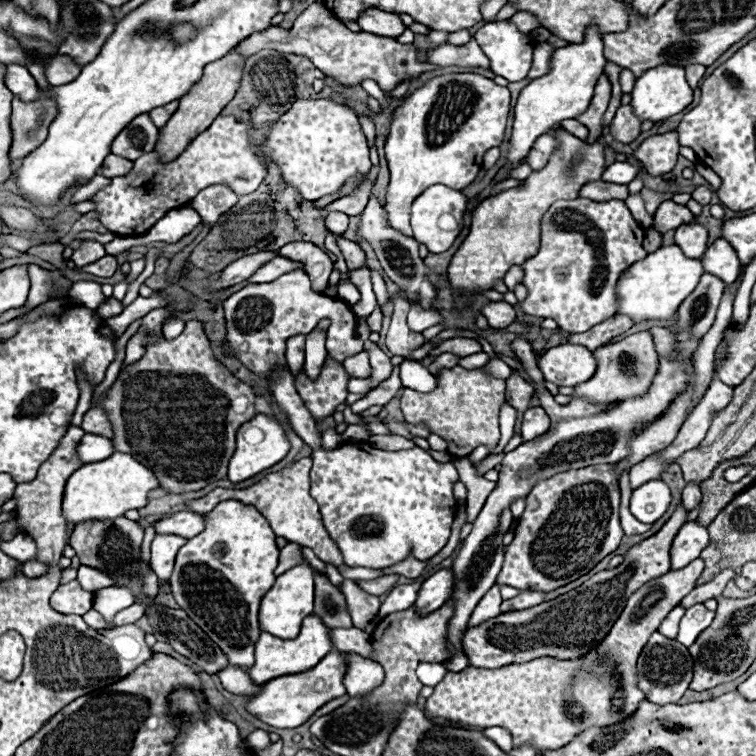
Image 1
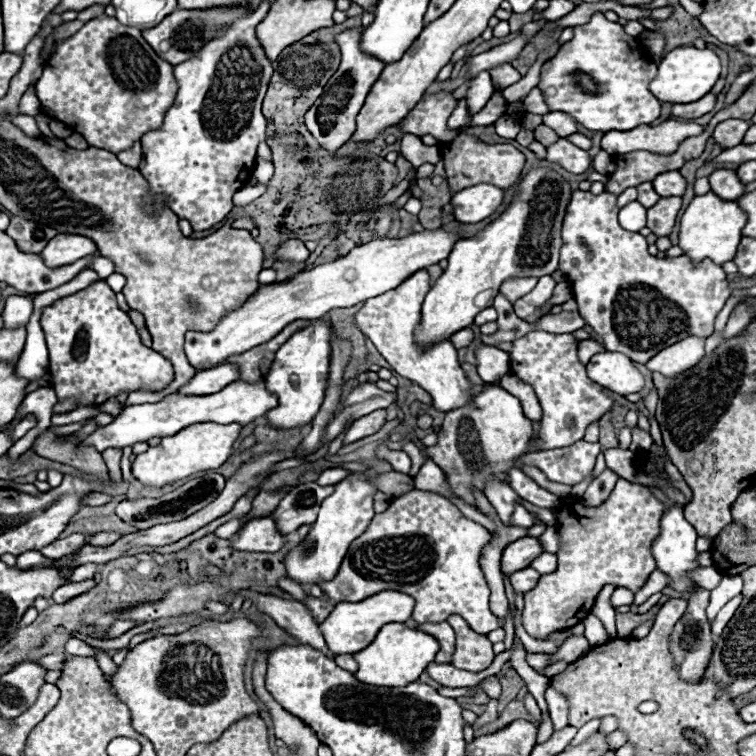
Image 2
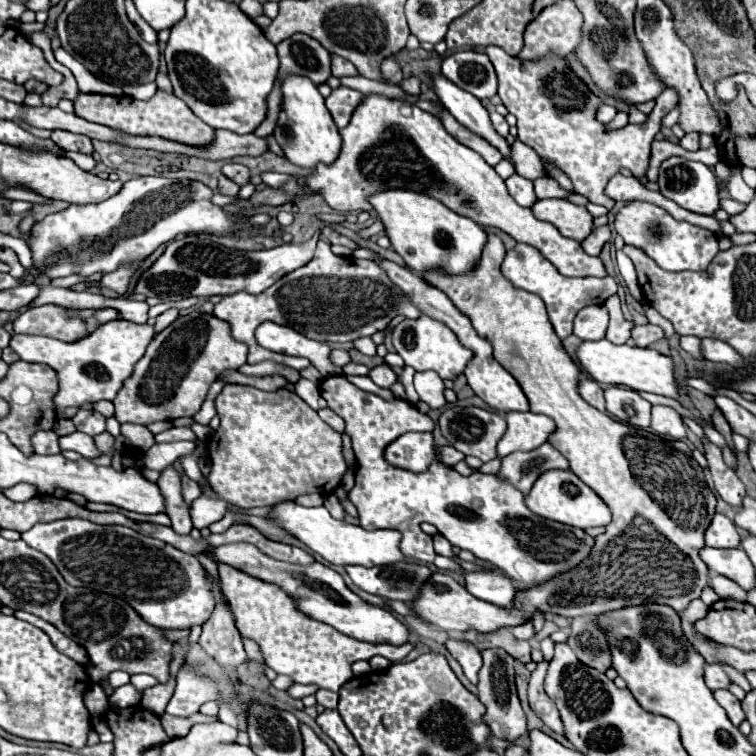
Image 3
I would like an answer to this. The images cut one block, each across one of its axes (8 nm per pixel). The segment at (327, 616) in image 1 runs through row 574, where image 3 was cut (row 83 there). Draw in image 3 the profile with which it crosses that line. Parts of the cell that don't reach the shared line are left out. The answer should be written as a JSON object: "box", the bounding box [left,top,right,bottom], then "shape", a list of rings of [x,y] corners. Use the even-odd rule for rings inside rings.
{"box":[276,36,330,86],"shape":[[[290,36],[276,48],[280,58],[278,78],[286,76],[288,72],[296,72],[308,76],[316,86],[326,84],[330,78],[330,52],[310,36]]]}

